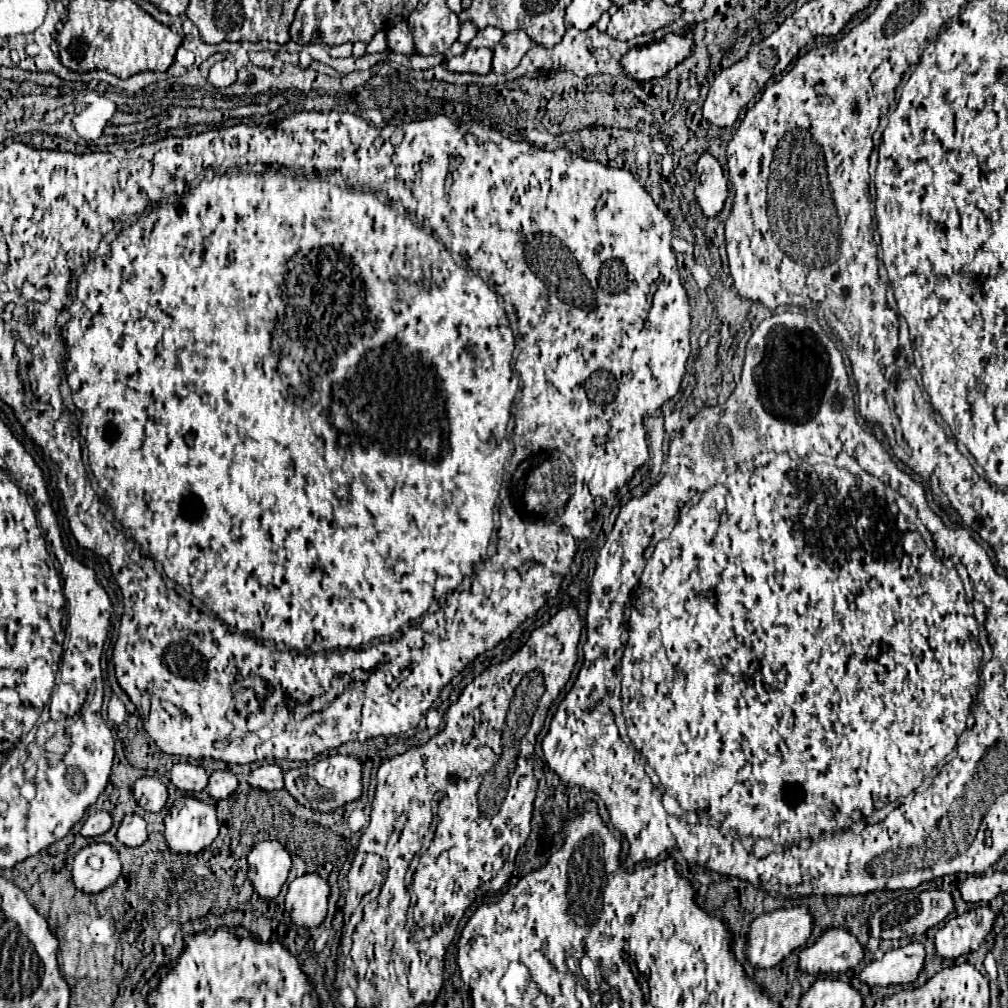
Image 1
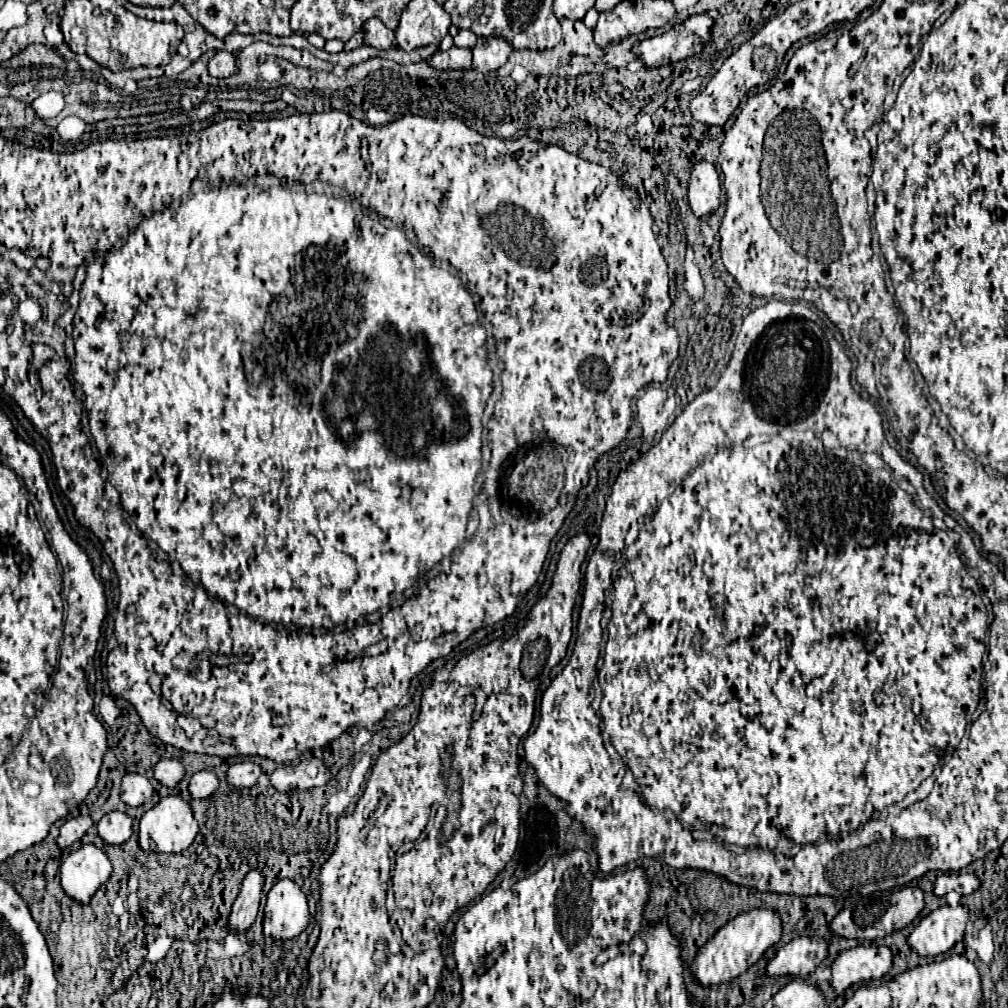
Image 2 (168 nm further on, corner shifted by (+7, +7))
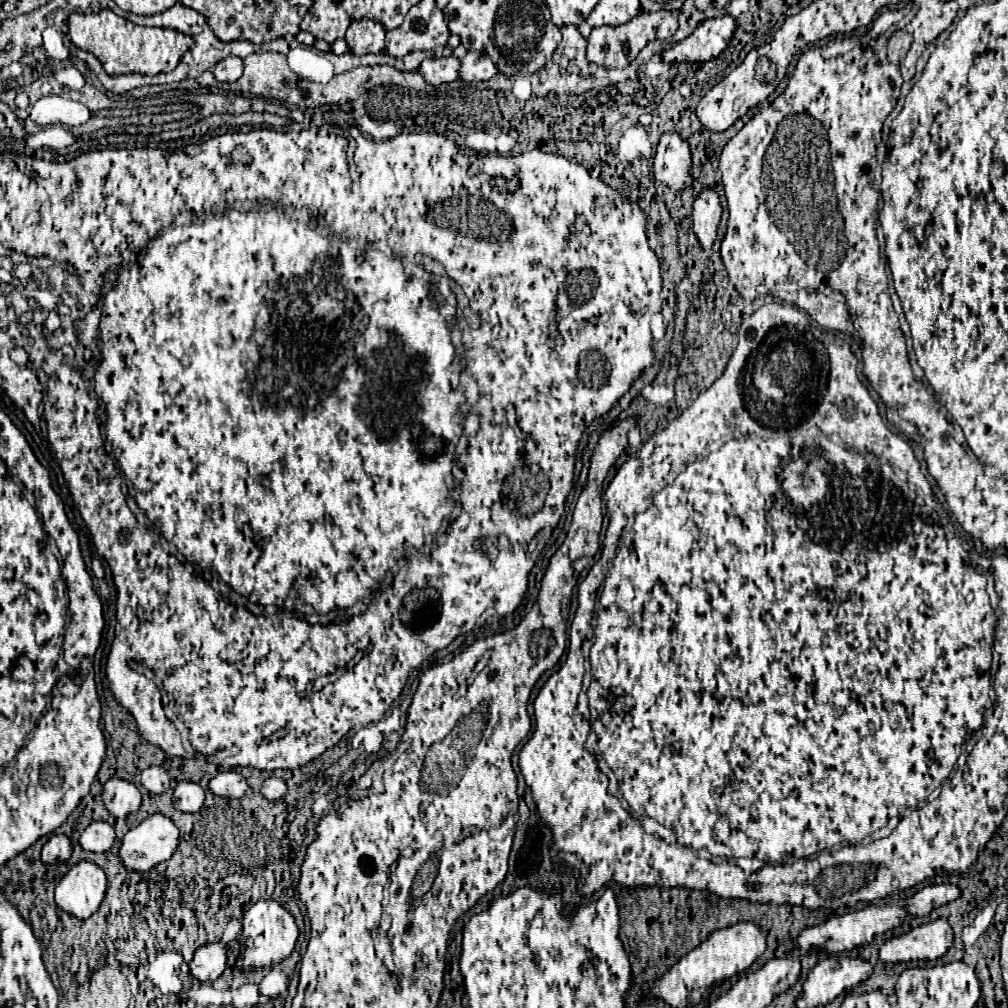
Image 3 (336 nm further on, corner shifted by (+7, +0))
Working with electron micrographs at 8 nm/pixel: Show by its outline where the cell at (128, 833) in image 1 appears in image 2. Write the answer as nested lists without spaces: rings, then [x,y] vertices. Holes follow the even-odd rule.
[[[112,811],[104,815],[98,823],[98,835],[112,845],[126,843],[132,837],[132,817],[122,811]]]

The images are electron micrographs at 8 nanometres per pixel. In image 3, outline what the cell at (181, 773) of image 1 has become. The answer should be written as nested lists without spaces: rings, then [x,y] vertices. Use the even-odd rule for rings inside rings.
[[[150,766],[150,768],[142,770],[140,782],[142,782],[142,786],[144,786],[148,792],[152,792],[152,794],[162,794],[162,792],[166,792],[168,786],[170,786],[170,778],[168,778],[166,770],[160,768],[160,766]]]

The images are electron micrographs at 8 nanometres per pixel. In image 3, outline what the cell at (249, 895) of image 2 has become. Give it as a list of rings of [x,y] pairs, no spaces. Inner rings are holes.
[[[226,944],[202,946],[190,960],[190,974],[200,982],[214,982],[226,968]]]

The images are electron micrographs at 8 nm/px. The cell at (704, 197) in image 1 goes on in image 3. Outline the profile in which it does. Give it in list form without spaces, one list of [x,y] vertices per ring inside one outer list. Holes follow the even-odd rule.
[[[702,190],[694,202],[694,226],[692,226],[702,250],[712,248],[718,234],[720,216],[722,206],[718,194],[714,190]]]

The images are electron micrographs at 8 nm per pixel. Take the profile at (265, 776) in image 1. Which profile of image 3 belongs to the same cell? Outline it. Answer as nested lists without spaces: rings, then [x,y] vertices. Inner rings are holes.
[[[224,770],[210,780],[208,790],[216,796],[222,796],[222,798],[242,798],[248,790],[248,784],[242,774],[232,772],[232,770]]]

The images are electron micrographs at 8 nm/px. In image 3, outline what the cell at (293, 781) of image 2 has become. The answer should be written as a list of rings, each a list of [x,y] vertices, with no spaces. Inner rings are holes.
[[[266,778],[262,788],[260,788],[260,794],[266,798],[266,800],[280,800],[284,794],[286,794],[288,786],[282,778]]]

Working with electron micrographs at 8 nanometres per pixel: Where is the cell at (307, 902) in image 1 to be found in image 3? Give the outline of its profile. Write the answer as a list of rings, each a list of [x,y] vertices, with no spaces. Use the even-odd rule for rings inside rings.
[[[258,900],[254,906],[250,906],[246,910],[246,914],[242,918],[240,944],[244,948],[236,960],[236,968],[238,970],[258,970],[258,968],[282,962],[294,950],[298,934],[300,934],[298,926],[294,922],[292,914],[284,906],[280,906],[274,900]]]

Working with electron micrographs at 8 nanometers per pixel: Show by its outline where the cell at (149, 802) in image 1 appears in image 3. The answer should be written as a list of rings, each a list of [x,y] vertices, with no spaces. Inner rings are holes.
[[[110,778],[104,782],[102,786],[102,802],[106,806],[106,810],[110,812],[110,816],[114,818],[124,818],[132,812],[136,812],[142,804],[142,796],[140,790],[120,778]]]

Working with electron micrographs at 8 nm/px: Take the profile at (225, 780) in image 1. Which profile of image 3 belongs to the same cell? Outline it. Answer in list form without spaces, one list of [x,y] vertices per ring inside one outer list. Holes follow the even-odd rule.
[[[178,782],[172,794],[174,808],[180,812],[196,812],[204,804],[204,790],[194,782]]]

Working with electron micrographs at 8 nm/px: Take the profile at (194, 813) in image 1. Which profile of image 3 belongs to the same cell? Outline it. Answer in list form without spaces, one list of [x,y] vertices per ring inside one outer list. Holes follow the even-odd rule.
[[[152,814],[146,820],[142,820],[136,828],[130,828],[122,842],[120,842],[120,860],[124,862],[126,868],[136,870],[136,872],[148,872],[156,864],[168,860],[178,846],[178,828],[170,818],[164,814]]]

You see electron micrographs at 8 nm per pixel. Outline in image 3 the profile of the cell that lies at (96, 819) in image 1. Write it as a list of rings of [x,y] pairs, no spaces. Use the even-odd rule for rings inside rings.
[[[52,836],[40,852],[40,858],[44,864],[60,864],[66,862],[72,854],[72,842],[68,836]]]

